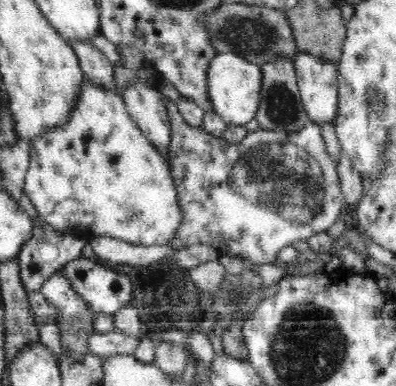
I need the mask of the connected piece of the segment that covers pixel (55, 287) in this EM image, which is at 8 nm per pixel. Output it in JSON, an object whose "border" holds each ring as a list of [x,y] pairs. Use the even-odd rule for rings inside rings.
{"border":[[[53,273],[40,288],[40,293],[57,307],[60,318],[58,326],[62,347],[70,350],[70,356],[77,362],[89,353],[87,338],[95,334],[93,309],[77,296],[63,273]]]}

